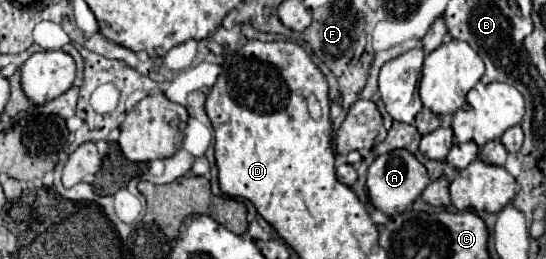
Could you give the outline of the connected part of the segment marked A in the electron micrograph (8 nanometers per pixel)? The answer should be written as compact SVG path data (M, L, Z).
M392 150L390 154L382 154L372 162L372 166L368 168L366 186L374 208L378 208L386 216L392 216L392 214L406 212L406 208L422 194L428 182L430 182L428 172L414 154L410 154L408 150Z

